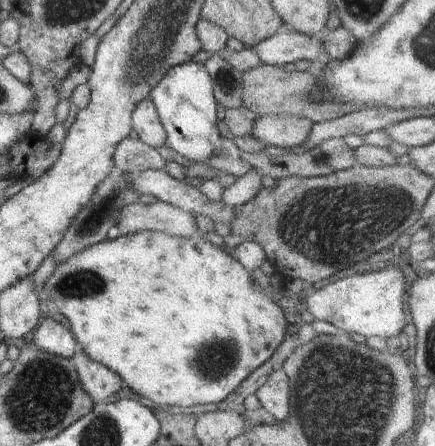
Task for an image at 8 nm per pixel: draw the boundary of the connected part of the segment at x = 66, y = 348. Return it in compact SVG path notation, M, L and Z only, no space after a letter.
M48 314L47 319L42 321L42 325L37 326L31 344L46 353L62 356L70 360L79 346L68 327L52 316Z

